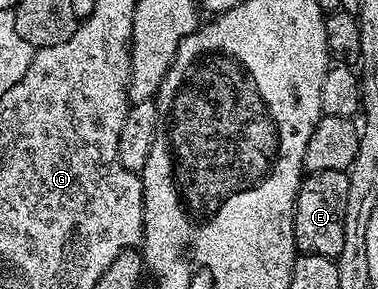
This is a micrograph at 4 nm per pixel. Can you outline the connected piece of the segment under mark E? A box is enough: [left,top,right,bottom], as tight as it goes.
[295,170,349,258]

